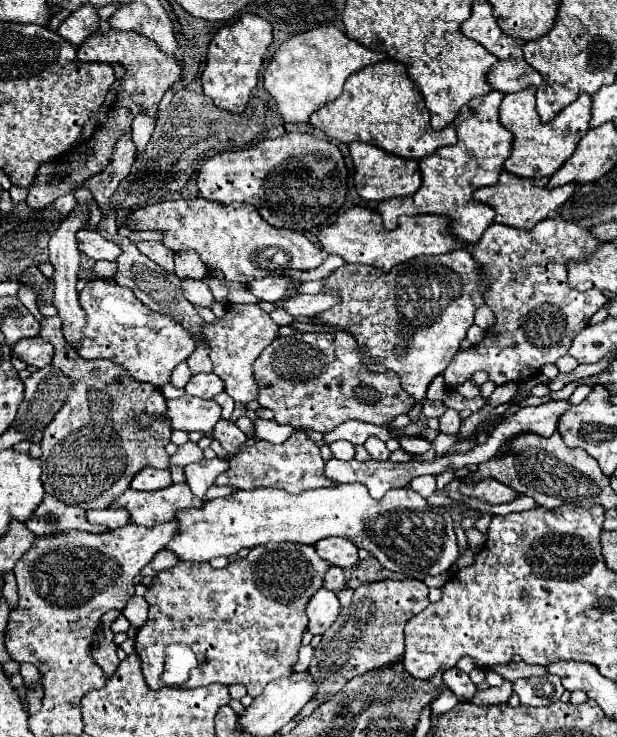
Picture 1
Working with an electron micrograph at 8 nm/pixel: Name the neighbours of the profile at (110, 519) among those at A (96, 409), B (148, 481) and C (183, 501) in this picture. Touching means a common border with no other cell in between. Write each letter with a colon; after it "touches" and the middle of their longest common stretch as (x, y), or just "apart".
A: touches (98, 509)
B: apart
C: touches (125, 509)

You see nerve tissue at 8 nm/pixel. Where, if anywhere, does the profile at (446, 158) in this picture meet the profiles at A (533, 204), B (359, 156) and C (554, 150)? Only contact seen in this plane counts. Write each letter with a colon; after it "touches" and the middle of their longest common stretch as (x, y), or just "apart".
A: touches (483, 201)
B: touches (412, 193)
C: touches (505, 129)

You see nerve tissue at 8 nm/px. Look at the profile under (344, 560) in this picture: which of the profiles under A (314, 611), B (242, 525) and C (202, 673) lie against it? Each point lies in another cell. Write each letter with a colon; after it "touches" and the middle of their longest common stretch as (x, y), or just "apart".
A: apart
B: touches (338, 536)
C: touches (321, 557)

